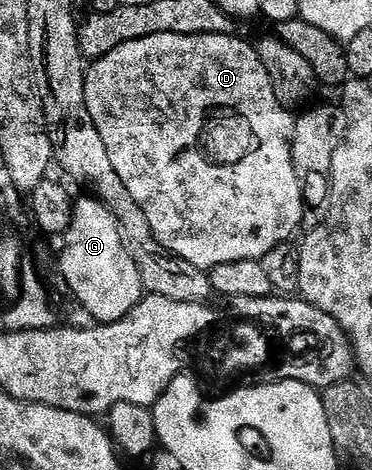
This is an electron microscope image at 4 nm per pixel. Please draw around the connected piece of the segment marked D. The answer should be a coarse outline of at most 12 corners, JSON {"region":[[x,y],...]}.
{"region":[[235,34],[129,40],[88,119],[210,272],[303,218],[293,118]]}

